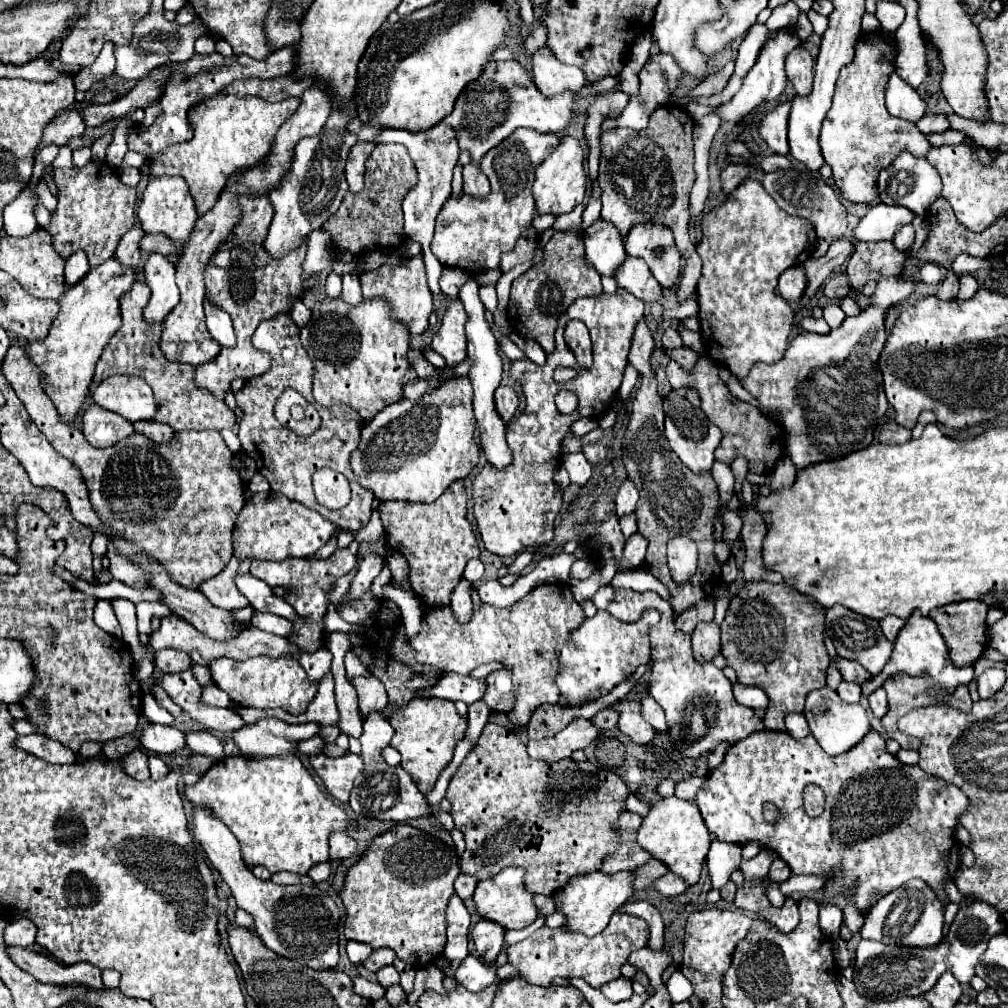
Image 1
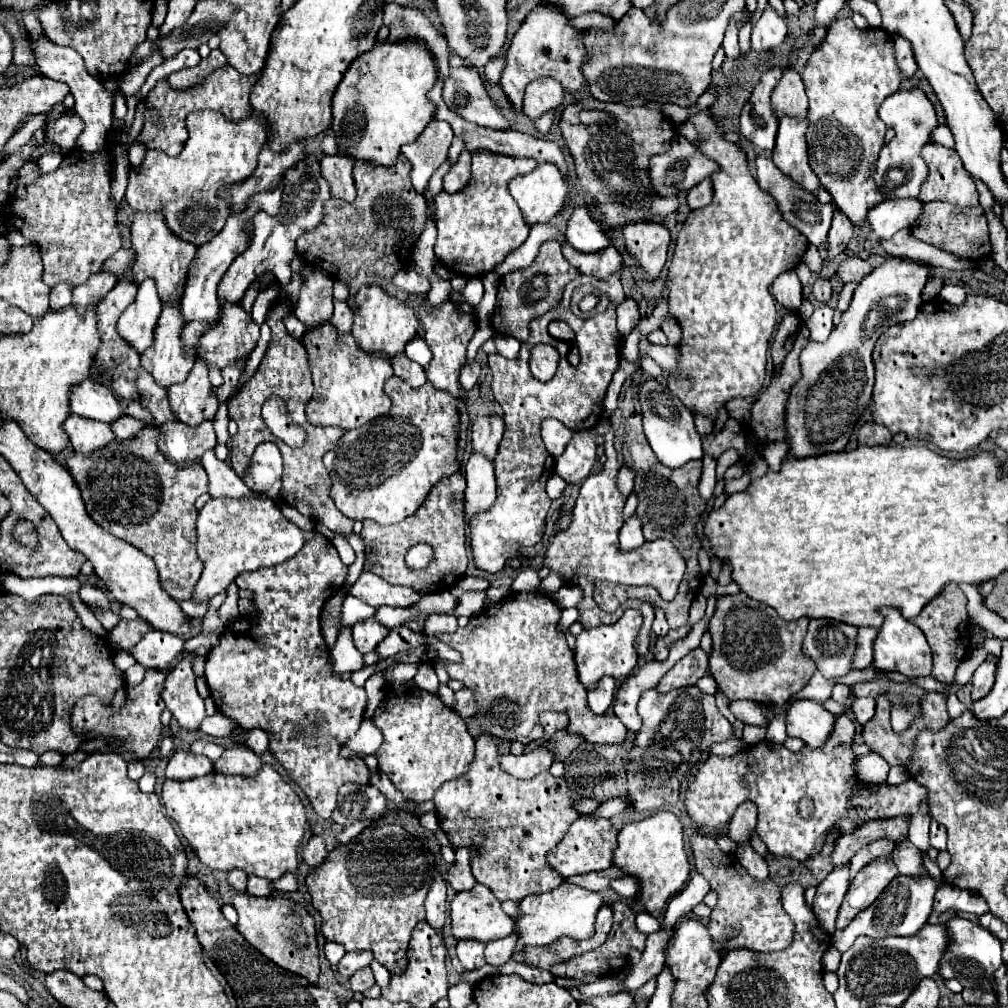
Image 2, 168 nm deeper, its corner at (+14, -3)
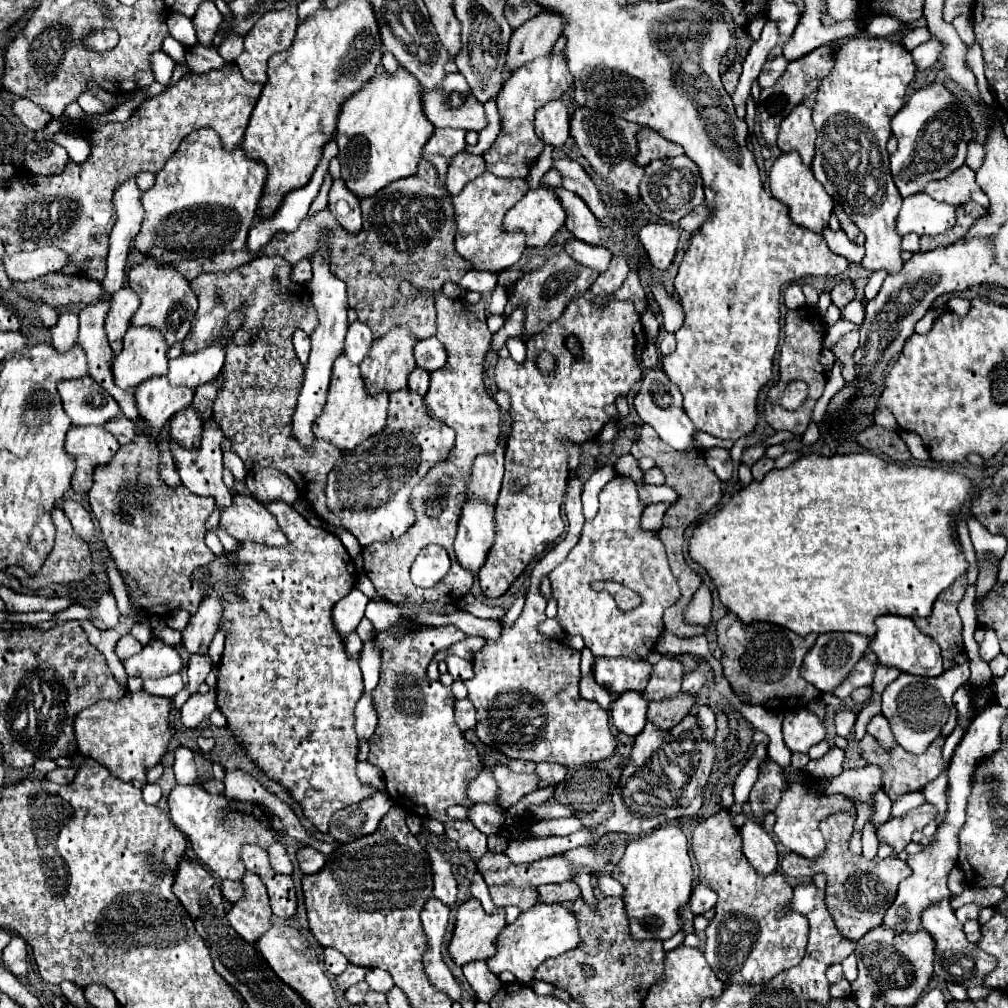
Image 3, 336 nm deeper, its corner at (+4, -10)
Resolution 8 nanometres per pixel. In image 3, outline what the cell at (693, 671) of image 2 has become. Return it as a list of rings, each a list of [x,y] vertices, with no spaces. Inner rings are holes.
[[[680,691],[670,699],[652,701],[648,705],[648,721],[656,723],[662,729],[672,729],[684,715],[690,713],[690,709],[696,705],[698,695]]]

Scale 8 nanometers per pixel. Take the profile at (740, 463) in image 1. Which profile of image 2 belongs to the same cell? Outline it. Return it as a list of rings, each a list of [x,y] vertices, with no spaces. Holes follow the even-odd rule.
[[[726,450],[726,452],[718,458],[718,480],[722,480],[724,472],[726,472],[732,464],[736,464],[738,460],[740,460],[740,454],[738,454],[738,452],[734,452],[734,450]]]

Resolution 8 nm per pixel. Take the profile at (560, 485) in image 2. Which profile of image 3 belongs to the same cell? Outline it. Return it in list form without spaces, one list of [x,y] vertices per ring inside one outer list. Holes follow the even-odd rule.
[[[578,479],[568,481],[564,495],[568,533],[536,563],[522,615],[510,629],[502,629],[498,641],[486,641],[474,655],[476,675],[466,681],[468,699],[478,713],[478,739],[486,745],[494,745],[510,759],[550,761],[566,767],[586,765],[612,757],[618,745],[616,735],[610,731],[608,713],[598,703],[578,693],[580,653],[538,631],[538,625],[546,619],[546,599],[540,594],[540,581],[566,559],[568,551],[580,539],[584,525],[580,493],[582,483]]]

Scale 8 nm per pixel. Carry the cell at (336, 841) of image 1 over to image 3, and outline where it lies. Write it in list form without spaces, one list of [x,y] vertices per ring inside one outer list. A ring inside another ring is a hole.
[[[302,847],[298,851],[298,863],[304,873],[318,873],[326,865],[326,855],[322,855],[320,851],[316,851],[312,847]]]

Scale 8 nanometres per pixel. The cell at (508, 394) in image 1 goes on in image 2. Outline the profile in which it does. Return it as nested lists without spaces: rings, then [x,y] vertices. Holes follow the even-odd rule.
[[[494,416],[478,418],[472,426],[472,450],[486,456],[488,460],[494,460],[502,434],[504,434],[502,418],[494,418]]]

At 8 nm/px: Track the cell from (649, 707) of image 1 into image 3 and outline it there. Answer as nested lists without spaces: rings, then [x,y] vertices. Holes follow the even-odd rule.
[[[626,691],[611,705],[612,723],[618,731],[636,737],[646,725],[648,699],[642,691]]]

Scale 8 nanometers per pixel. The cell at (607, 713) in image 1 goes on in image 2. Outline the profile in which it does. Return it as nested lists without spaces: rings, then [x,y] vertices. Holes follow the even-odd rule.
[[[560,730],[560,732],[556,732],[556,734],[552,736],[552,740],[548,742],[548,748],[552,748],[552,752],[554,752],[554,762],[564,762],[566,756],[568,756],[574,748],[578,748],[580,744],[582,744],[582,740],[580,740],[578,736]]]

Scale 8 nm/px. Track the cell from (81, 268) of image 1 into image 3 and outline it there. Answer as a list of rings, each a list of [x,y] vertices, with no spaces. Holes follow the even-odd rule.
[[[72,311],[60,313],[58,325],[52,327],[52,343],[58,351],[68,351],[78,337],[78,315]]]

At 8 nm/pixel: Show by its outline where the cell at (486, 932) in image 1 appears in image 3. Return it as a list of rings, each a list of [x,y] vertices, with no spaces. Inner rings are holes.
[[[470,961],[470,963],[466,963],[462,967],[462,971],[464,971],[466,981],[474,989],[478,1001],[488,1003],[496,995],[496,991],[500,989],[500,985],[502,985],[500,979],[490,971],[486,961]]]

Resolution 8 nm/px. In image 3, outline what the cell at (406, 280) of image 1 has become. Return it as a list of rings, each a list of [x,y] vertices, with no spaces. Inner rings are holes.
[[[392,327],[386,335],[374,339],[366,359],[360,363],[362,379],[366,383],[366,389],[370,393],[404,389],[410,371],[416,367],[416,361],[414,361],[414,355],[412,355],[412,349],[414,349],[416,343],[418,343],[418,339],[408,327]]]

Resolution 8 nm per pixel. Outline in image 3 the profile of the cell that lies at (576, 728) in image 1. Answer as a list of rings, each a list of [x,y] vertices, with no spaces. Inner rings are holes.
[[[496,765],[494,777],[500,787],[500,805],[504,809],[512,807],[520,797],[540,787],[540,779],[536,773],[516,773],[508,765]]]

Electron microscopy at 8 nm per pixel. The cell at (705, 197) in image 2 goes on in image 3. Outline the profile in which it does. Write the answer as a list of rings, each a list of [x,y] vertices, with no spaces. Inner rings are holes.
[[[702,203],[702,205],[696,207],[690,215],[686,215],[686,217],[680,221],[680,225],[682,225],[682,229],[686,229],[686,231],[696,231],[696,229],[708,219],[708,215],[710,215],[710,211],[708,211],[708,207],[704,207],[704,203]]]

